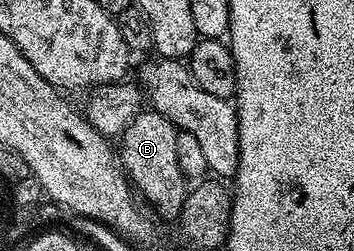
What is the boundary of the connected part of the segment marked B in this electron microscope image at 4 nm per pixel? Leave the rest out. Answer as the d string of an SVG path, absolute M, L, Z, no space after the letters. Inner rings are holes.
M142 111L133 120L133 124L128 125L121 134L126 171L134 190L158 218L161 216L163 220L171 223L178 220L187 194L187 178L181 172L177 154L178 132L177 126L171 124L163 115Z

